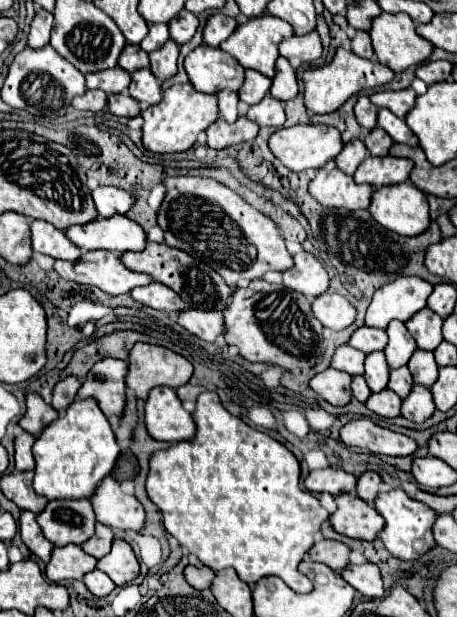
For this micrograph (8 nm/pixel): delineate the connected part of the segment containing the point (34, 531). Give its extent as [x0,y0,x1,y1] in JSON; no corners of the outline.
[20,511,54,563]

